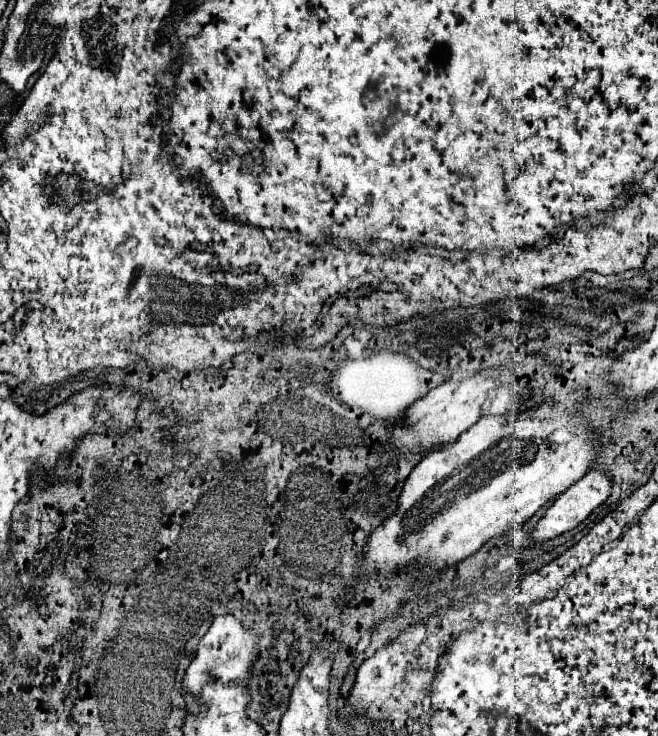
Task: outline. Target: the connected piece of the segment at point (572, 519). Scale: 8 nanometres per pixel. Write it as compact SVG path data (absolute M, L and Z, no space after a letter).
M593 469L593 471L589 471L581 481L577 481L575 485L571 485L561 497L555 499L555 503L547 509L545 517L539 521L537 529L531 533L531 539L535 539L535 541L551 539L551 537L557 537L557 535L573 529L573 527L577 527L593 509L597 509L603 501L609 499L611 489L613 489L613 477L611 477L611 473L607 473L605 469Z

